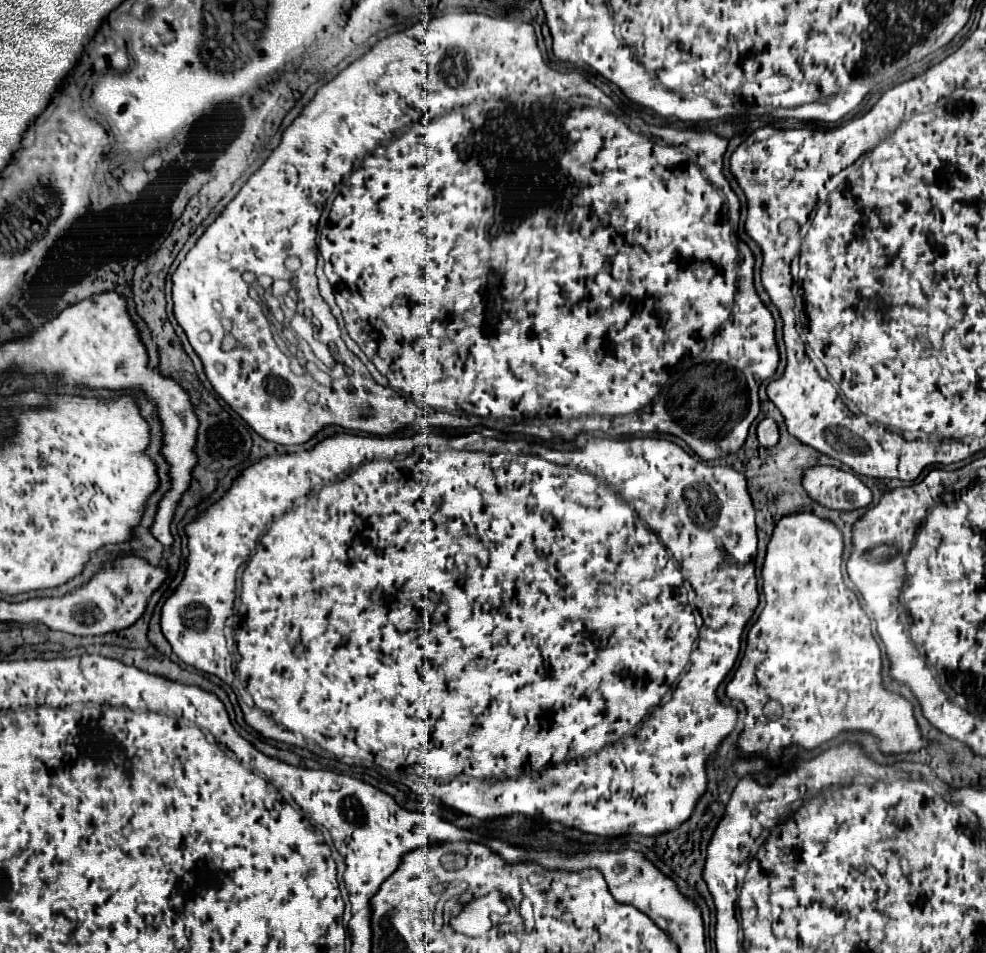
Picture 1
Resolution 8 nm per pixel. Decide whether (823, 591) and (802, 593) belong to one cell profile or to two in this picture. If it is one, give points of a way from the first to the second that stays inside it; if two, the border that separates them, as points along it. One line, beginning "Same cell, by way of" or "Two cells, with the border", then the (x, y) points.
Same cell, by way of (812, 593)

